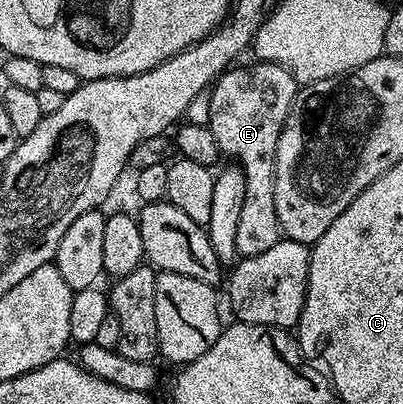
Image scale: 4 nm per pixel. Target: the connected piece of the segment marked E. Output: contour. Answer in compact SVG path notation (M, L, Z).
M250 62L244 68L232 66L216 79L210 89L208 125L217 138L224 157L238 163L245 174L245 202L241 202L241 219L237 226L239 256L256 256L273 246L281 233L277 222L277 206L273 202L275 151L277 138L285 126L297 82L280 64Z

